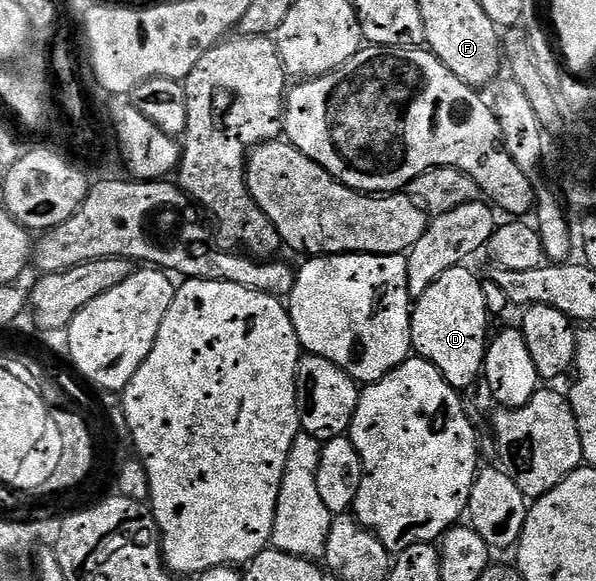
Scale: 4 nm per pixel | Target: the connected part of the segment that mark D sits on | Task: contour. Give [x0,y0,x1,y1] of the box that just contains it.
[411,265,491,392]

